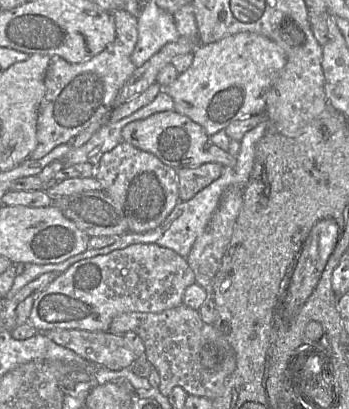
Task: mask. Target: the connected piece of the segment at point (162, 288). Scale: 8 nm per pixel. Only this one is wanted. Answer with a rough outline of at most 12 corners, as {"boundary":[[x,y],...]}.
{"boundary":[[154,243],[74,263],[27,323],[108,331],[183,304],[187,259]]}

